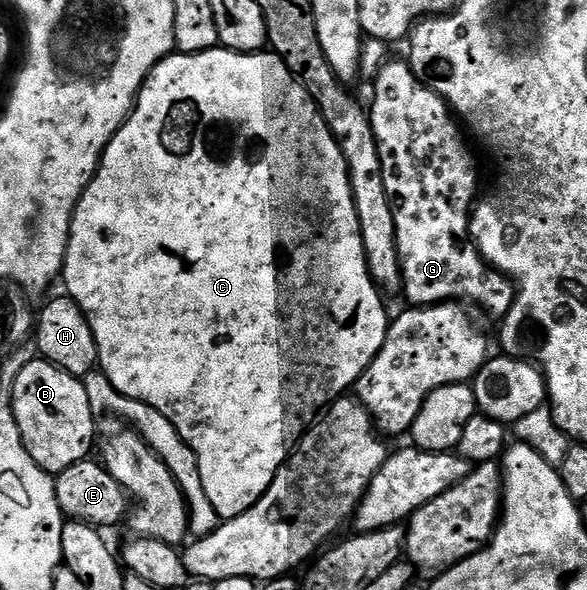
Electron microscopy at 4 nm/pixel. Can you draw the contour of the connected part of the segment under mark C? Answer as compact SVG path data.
M217 46L208 52L173 54L167 56L162 62L158 62L158 66L154 66L154 70L140 88L140 93L136 95L136 106L129 114L128 121L116 131L114 138L106 146L104 157L100 160L100 169L96 171L96 177L90 181L82 198L76 201L68 235L68 249L64 259L63 280L65 286L68 287L65 288L67 295L72 297L72 301L79 306L82 314L86 314L86 322L90 322L90 330L94 334L94 342L98 350L99 371L106 374L106 378L114 386L114 390L120 392L120 395L134 398L146 406L154 406L154 410L163 414L174 426L174 430L178 430L178 434L184 439L186 446L190 446L190 450L194 450L194 458L198 458L198 474L202 474L202 487L206 489L206 498L210 498L210 506L214 506L214 510L224 520L233 520L236 516L246 514L246 510L253 508L262 498L262 494L266 494L266 490L270 490L277 470L287 462L290 455L288 439L292 439L292 442L299 441L313 421L317 419L321 410L327 409L333 402L341 399L347 393L344 392L347 388L349 391L360 381L360 375L370 366L370 362L374 362L378 350L382 350L390 323L390 315L388 316L387 310L384 309L385 297L376 287L376 283L372 281L372 276L368 272L346 158L342 154L338 142L330 134L326 122L321 118L315 102L308 96L308 92L300 85L299 80L293 76L292 71L271 50L232 52L229 48Z

